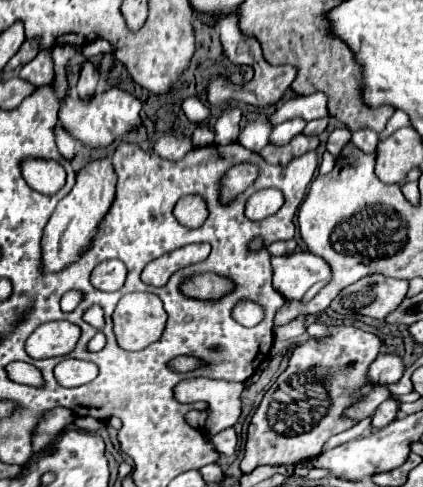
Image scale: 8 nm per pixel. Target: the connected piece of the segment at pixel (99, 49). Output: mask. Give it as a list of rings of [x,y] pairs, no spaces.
[[[94,40],[90,44],[86,44],[82,48],[82,54],[86,58],[92,58],[92,56],[104,56],[104,54],[114,54],[114,46],[108,42],[108,40]]]

